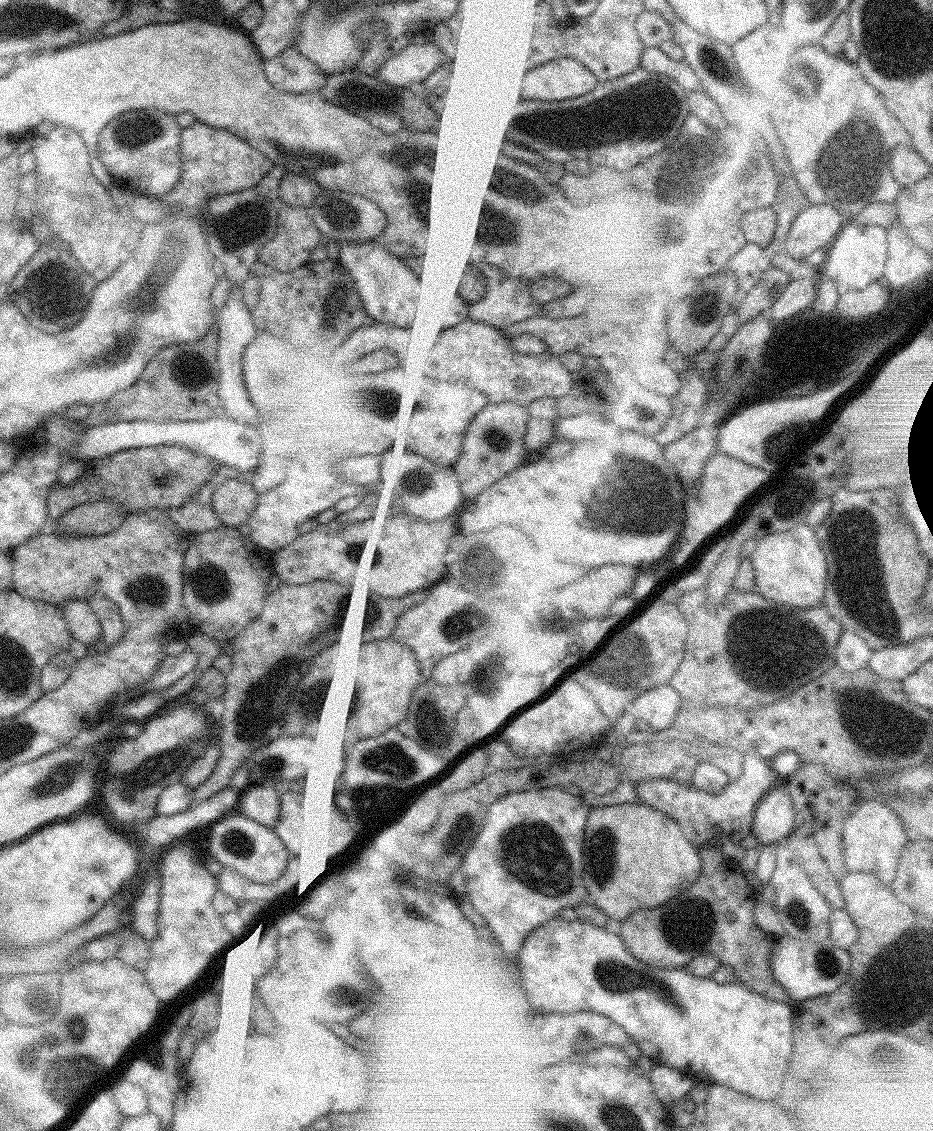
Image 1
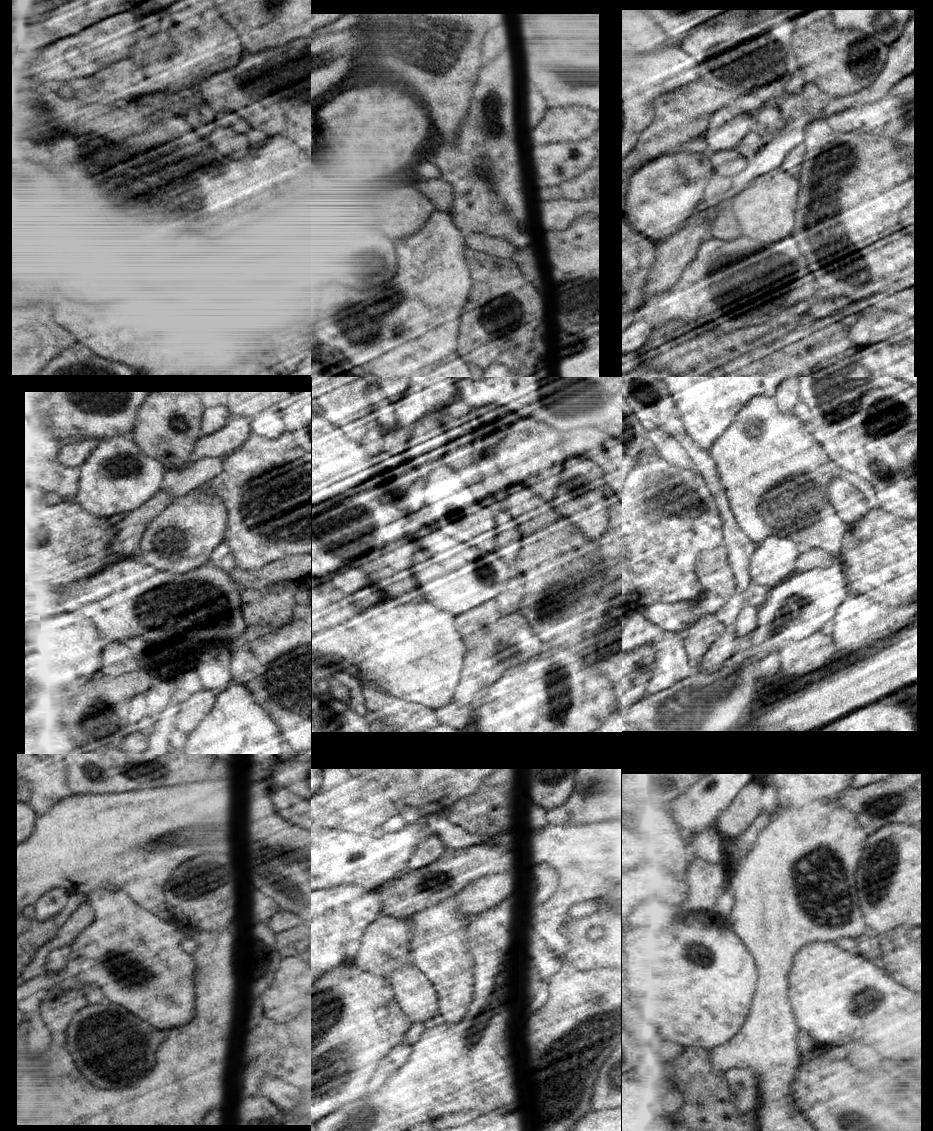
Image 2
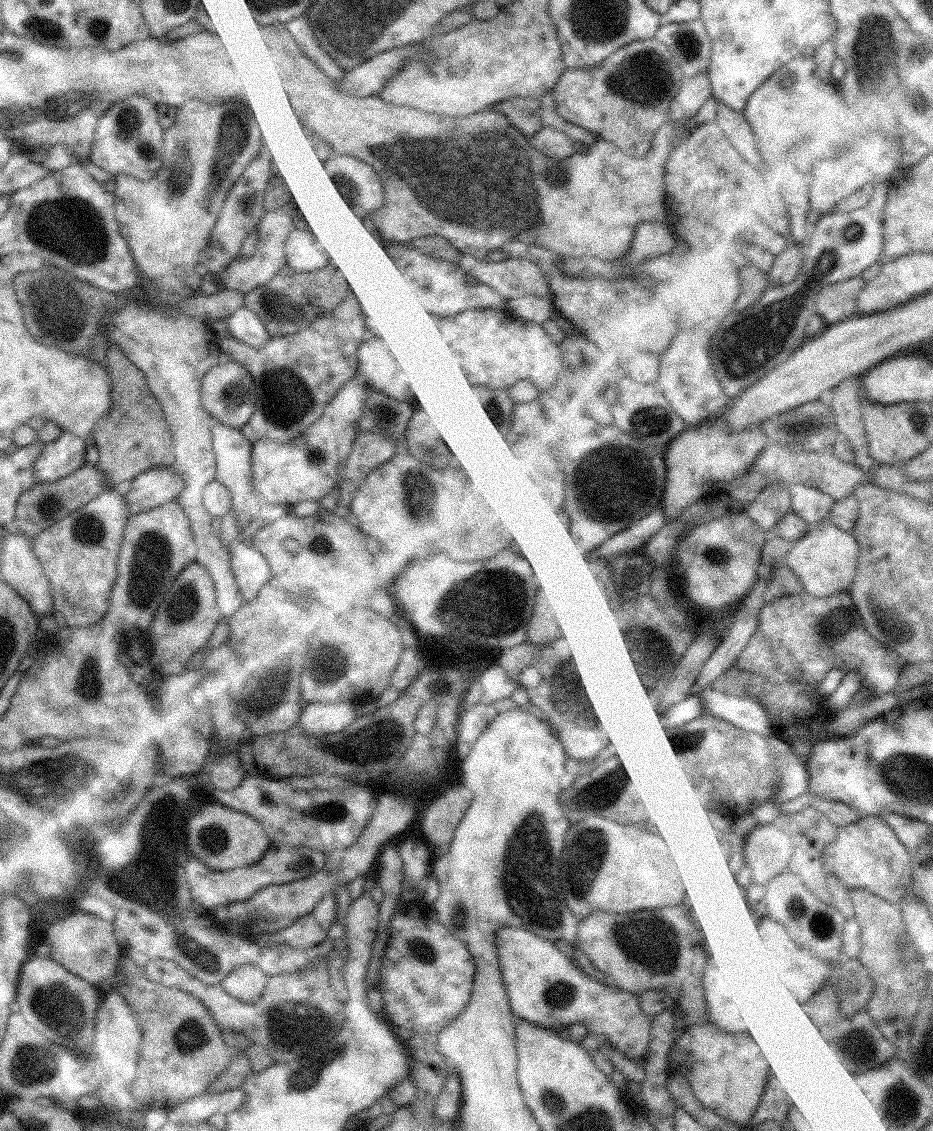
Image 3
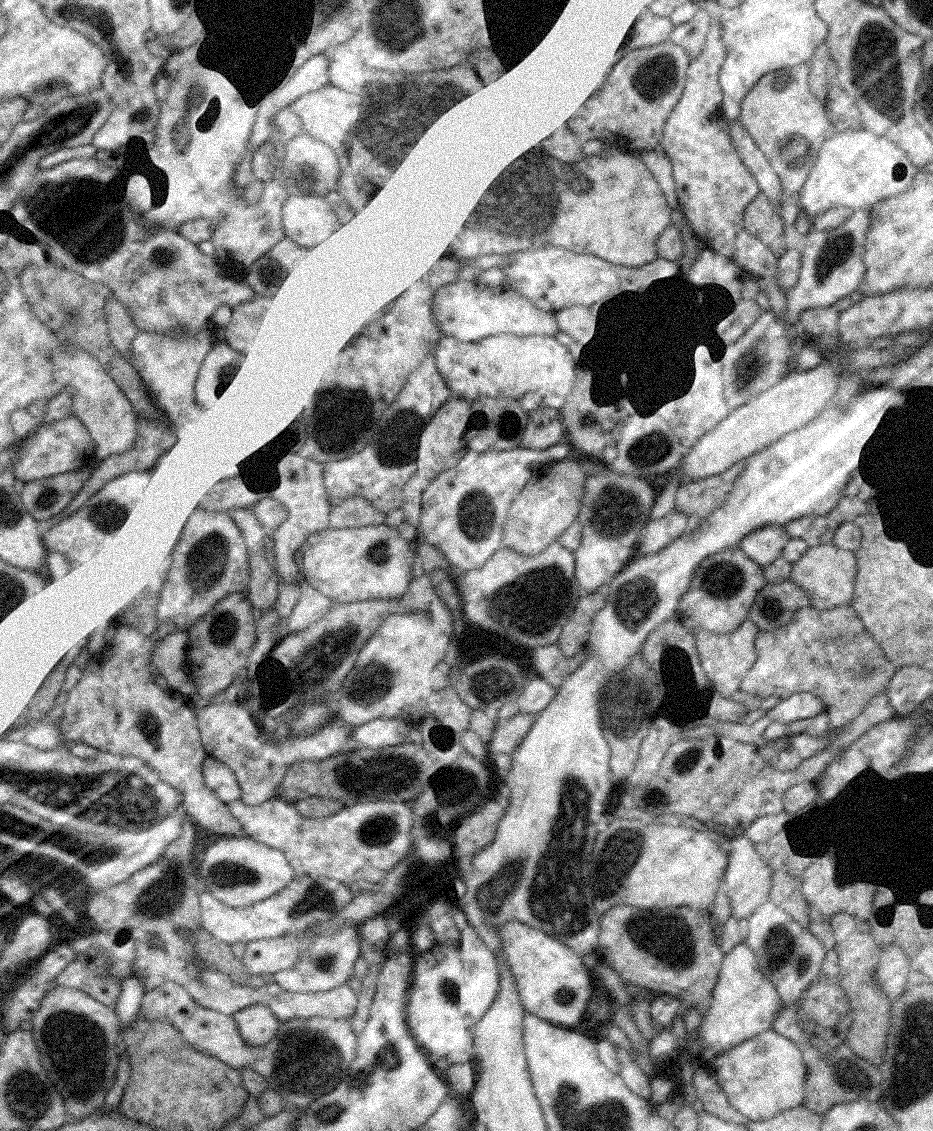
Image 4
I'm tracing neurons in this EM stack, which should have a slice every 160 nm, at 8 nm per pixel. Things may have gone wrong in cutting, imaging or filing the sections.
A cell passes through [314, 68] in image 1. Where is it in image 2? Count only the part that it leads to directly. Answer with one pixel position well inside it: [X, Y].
[294, 809]

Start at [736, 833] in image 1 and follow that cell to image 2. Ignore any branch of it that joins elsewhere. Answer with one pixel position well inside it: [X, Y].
[433, 386]

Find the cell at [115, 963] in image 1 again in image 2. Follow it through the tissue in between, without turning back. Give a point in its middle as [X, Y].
[406, 334]

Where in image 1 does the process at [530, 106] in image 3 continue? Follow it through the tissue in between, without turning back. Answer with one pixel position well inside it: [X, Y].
[362, 96]

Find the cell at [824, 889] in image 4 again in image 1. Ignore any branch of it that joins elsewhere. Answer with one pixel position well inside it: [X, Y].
[873, 838]

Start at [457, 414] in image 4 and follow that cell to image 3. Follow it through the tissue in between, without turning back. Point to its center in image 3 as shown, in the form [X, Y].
[370, 451]

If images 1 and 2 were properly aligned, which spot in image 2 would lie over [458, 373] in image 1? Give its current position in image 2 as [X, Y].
[127, 342]

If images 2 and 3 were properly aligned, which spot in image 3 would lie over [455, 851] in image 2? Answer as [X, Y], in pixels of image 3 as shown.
[94, 465]

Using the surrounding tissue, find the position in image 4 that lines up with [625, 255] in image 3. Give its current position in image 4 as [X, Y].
[636, 264]

